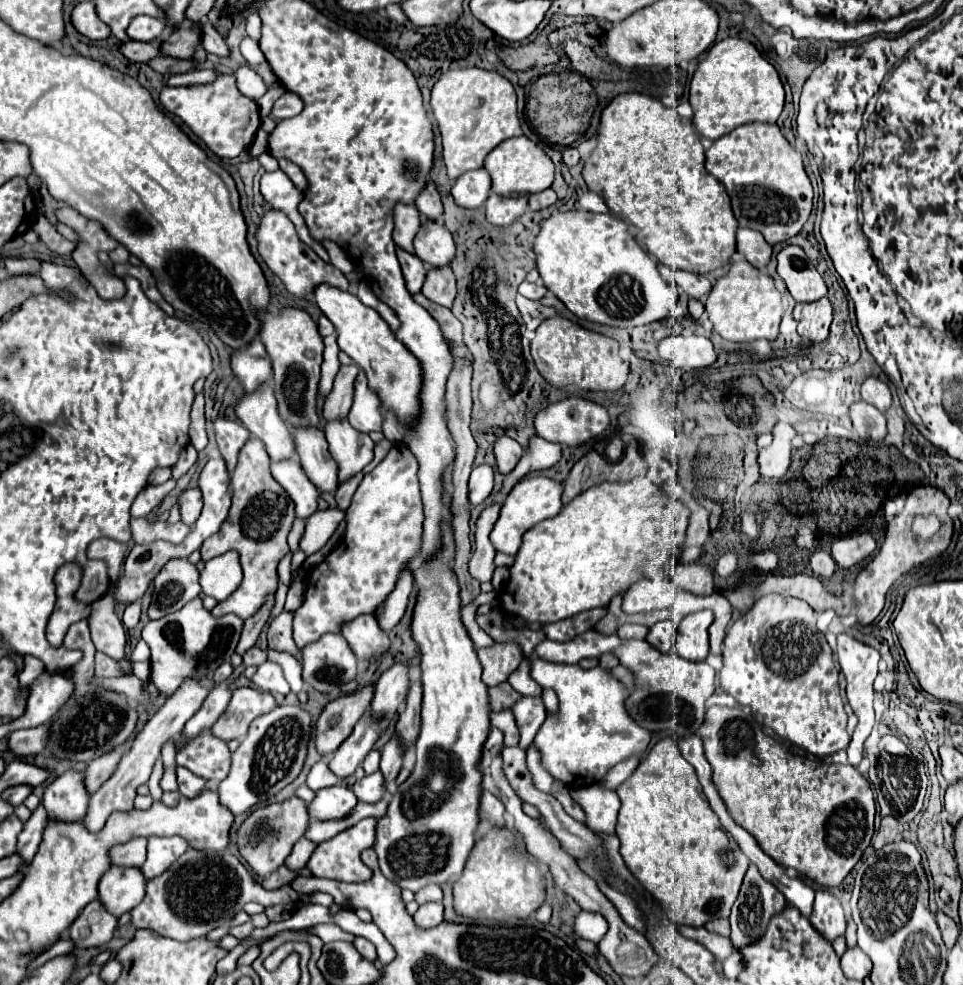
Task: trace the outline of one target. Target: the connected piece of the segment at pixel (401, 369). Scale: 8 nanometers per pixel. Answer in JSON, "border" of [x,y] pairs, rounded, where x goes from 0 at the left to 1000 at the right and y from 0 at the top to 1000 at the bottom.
{"border":[[[343,289],[326,291],[326,306],[330,314],[347,328],[353,354],[380,377],[384,393],[393,399],[399,415],[411,417],[417,431],[424,431],[434,421],[434,399],[436,399],[436,369],[434,364],[409,342],[403,328],[384,312],[363,297]]]}

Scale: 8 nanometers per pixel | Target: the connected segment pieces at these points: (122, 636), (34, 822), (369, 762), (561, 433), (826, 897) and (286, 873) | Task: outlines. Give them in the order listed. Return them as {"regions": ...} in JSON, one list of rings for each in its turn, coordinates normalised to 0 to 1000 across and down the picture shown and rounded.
{"regions":[[[[116,598],[112,600],[112,604],[108,604],[106,608],[96,612],[96,622],[93,622],[91,635],[93,635],[93,647],[100,655],[100,659],[110,663],[118,671],[127,671],[129,655],[131,655],[131,641],[118,620]]],[[[44,815],[39,817],[37,823],[33,823],[33,829],[29,831],[29,836],[25,838],[23,846],[19,848],[19,868],[23,872],[27,872],[27,876],[31,876],[39,864],[39,856],[44,854],[44,844],[48,840],[50,827],[48,821],[44,819]]],[[[384,762],[382,766],[380,766],[380,771],[378,771],[378,775],[376,775],[376,781],[380,783],[380,785],[388,785],[388,783],[393,783],[393,777],[395,777],[395,762]]],[[[594,403],[594,405],[586,405],[579,409],[573,409],[569,413],[565,413],[563,417],[559,417],[557,425],[555,425],[555,434],[557,434],[557,442],[567,446],[567,448],[575,448],[582,450],[584,454],[596,456],[602,454],[606,450],[611,450],[615,444],[623,442],[629,434],[631,434],[631,417],[615,407],[602,405],[602,403]]],[[[847,905],[847,915],[845,915],[845,925],[841,929],[841,937],[862,955],[874,949],[879,943],[879,933],[876,933],[872,915],[860,905]]],[[[293,878],[293,880],[289,880],[280,890],[276,890],[274,894],[272,894],[272,898],[276,901],[276,903],[287,903],[287,901],[293,901],[293,898],[301,898],[307,890],[320,890],[320,888],[324,888],[322,886],[322,882],[312,882],[312,884],[303,884],[303,882],[299,882],[297,878]]]]}

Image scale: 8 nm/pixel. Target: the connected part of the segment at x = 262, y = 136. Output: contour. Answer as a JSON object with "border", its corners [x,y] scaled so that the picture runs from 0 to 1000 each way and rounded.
{"border":[[[268,131],[263,144],[260,147],[260,151],[258,151],[262,159],[268,159],[269,157],[272,157],[274,153],[278,153],[278,139],[278,135],[272,131]]]}

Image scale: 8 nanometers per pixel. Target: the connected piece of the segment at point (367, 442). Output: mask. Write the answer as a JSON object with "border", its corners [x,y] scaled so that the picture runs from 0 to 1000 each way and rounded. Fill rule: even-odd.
{"border":[[[355,425],[355,429],[339,427],[336,440],[343,452],[343,462],[351,470],[353,488],[359,488],[361,484],[370,482],[386,468],[388,448],[380,440],[368,438],[361,425]]]}

